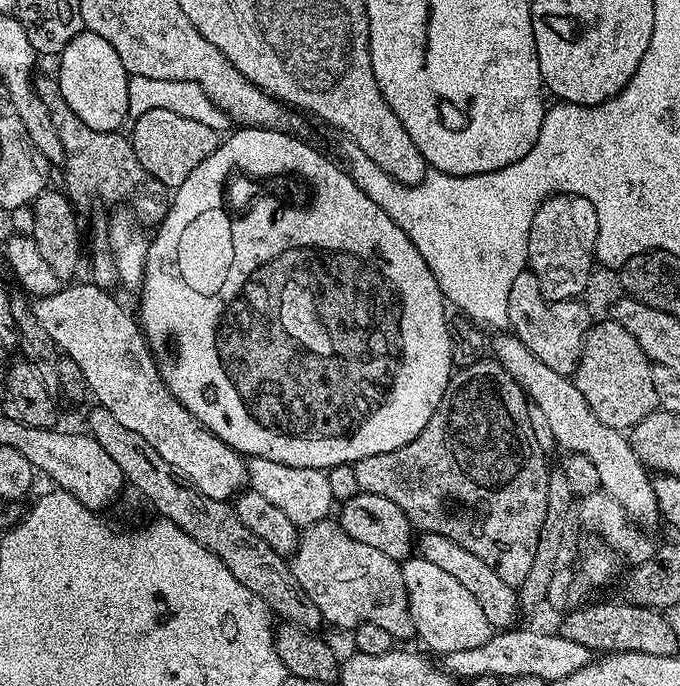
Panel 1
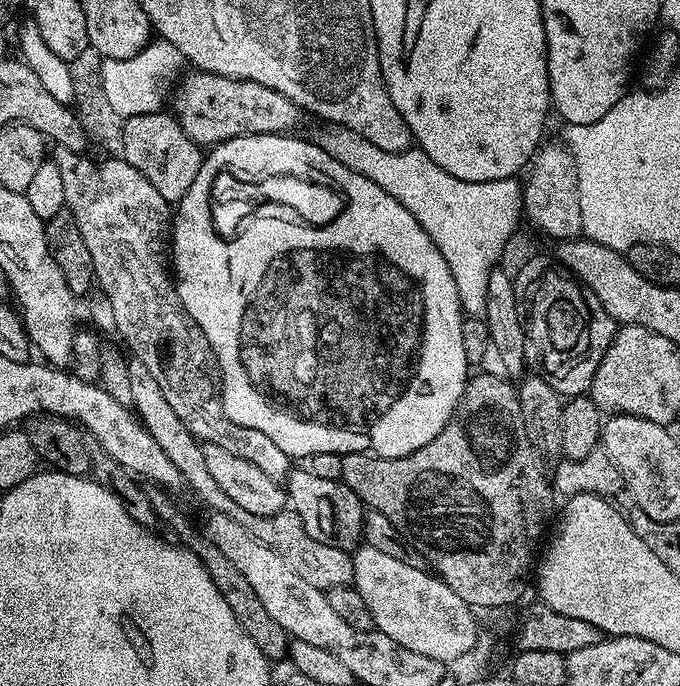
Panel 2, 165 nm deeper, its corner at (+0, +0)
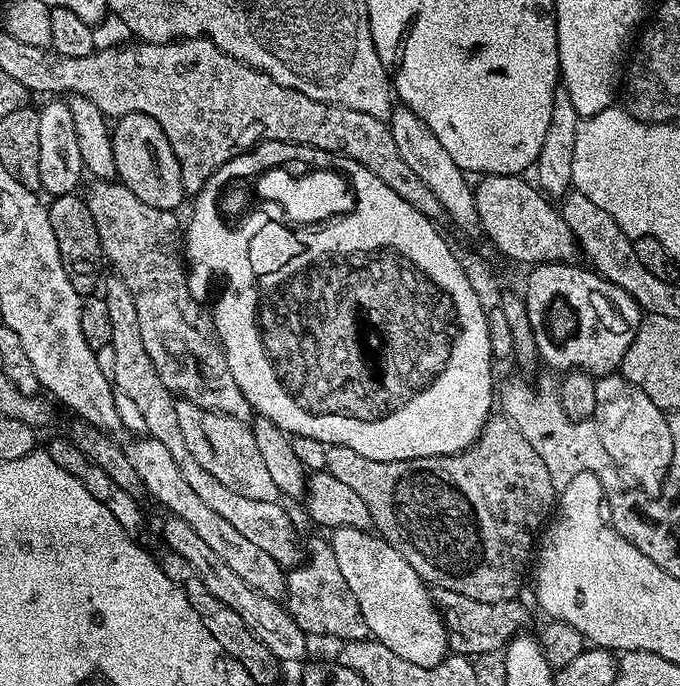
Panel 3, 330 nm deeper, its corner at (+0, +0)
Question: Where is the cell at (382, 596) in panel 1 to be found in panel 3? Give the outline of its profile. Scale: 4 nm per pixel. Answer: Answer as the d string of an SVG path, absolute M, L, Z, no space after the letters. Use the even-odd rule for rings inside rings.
M115 274L109 275L103 281L102 295L106 302L106 311L110 313L110 344L114 350L114 374L110 377L115 391L126 394L137 404L138 411L142 414L143 431L153 440L162 442L168 453L178 462L178 470L182 470L182 478L202 498L210 510L215 510L221 518L226 518L238 534L250 538L254 546L266 550L274 562L278 562L281 568L291 570L301 563L302 540L296 537L296 528L288 517L288 512L283 508L283 503L271 500L270 502L258 502L254 498L246 498L238 494L238 490L230 490L223 482L218 482L210 470L205 470L190 454L186 446L186 438L182 429L178 427L178 410L176 409L177 397L172 395L166 386L162 386L162 378L158 378L158 370L154 370L154 362L150 362L150 354L146 354L146 345L142 343L142 334L138 327L138 309L134 307L134 297L122 278Z

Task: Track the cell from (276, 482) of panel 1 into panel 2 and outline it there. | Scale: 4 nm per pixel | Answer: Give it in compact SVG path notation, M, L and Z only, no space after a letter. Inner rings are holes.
M56 146L51 149L50 159L58 166L62 177L65 209L74 214L78 231L86 241L86 250L90 250L95 283L104 291L103 299L110 302L110 310L114 310L115 331L120 332L121 338L128 343L131 355L150 370L174 414L182 418L186 430L190 430L197 440L222 446L222 450L230 450L230 454L246 458L246 462L254 462L254 466L270 474L270 478L283 481L290 471L290 458L272 437L262 434L262 430L250 430L250 426L238 426L238 422L230 422L230 418L224 416L220 401L222 389L212 347L206 334L202 334L200 326L182 306L170 275L170 229L174 219L170 201L162 198L162 194L158 194L158 190L154 190L154 186L150 186L150 182L146 182L146 178L142 178L142 174L138 174L138 170L123 158L104 158L99 164L84 152L71 152L68 148Z

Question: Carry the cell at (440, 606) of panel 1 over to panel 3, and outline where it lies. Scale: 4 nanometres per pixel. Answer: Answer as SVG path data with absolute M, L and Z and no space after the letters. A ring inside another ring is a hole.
M338 528L331 533L330 543L334 550L334 558L338 558L338 570L342 570L342 578L346 578L346 586L350 586L354 598L358 598L358 606L362 610L362 618L366 618L371 639L377 640L382 646L394 650L398 658L406 658L406 662L414 662L414 666L429 668L442 662L449 655L448 631L444 629L444 619L429 585L416 573L414 566L390 546L375 531Z

